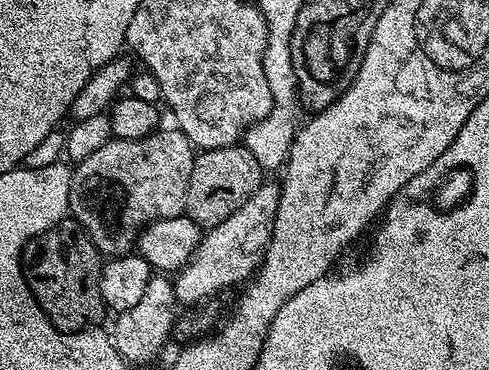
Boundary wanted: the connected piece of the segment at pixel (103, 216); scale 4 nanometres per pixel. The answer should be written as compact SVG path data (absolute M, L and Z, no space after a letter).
M178 128L171 130L156 129L154 134L125 140L112 137L97 152L85 156L85 160L74 163L69 184L69 214L89 236L100 255L108 259L122 258L136 249L139 236L152 222L162 218L184 217L187 205L185 192L189 192L189 176L197 153L194 146Z

